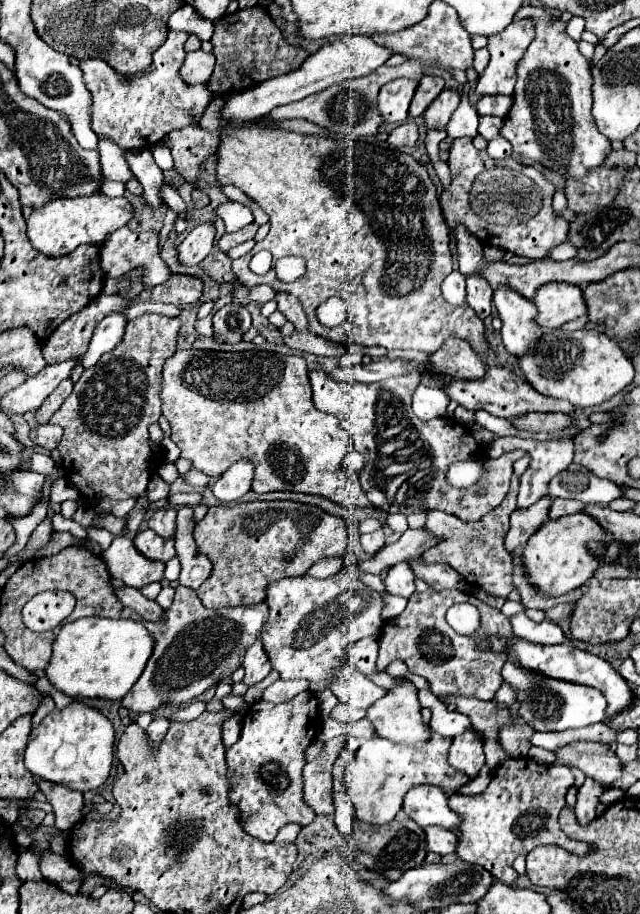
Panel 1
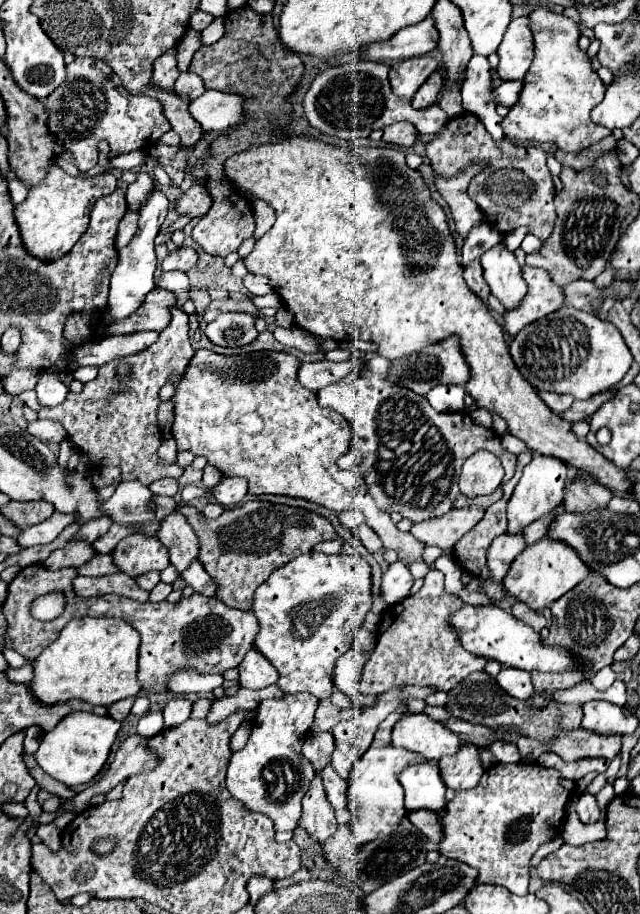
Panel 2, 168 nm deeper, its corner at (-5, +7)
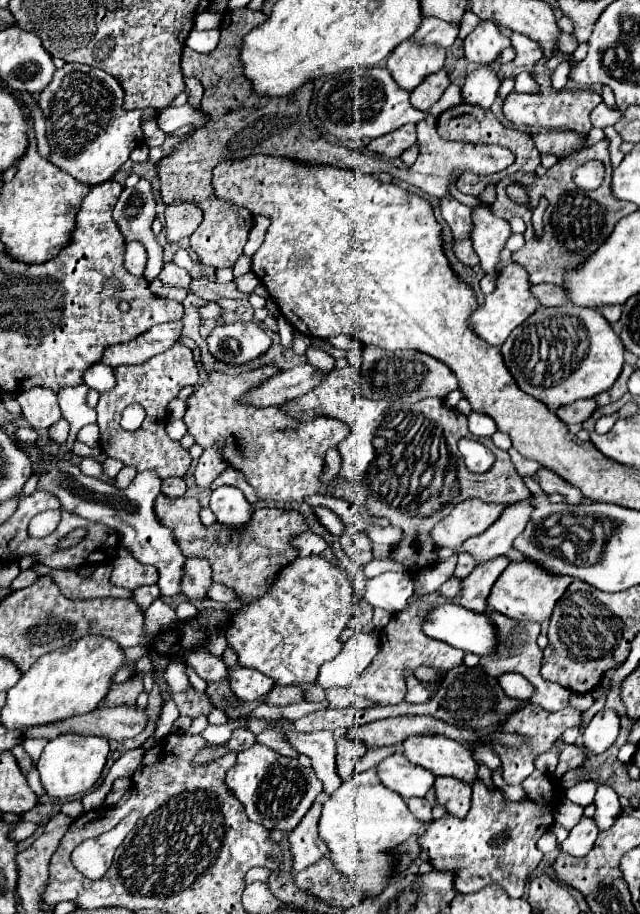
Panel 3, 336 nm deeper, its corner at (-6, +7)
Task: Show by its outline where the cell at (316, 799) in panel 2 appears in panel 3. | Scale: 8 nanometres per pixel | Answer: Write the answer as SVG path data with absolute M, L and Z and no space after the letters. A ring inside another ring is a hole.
M314 803L310 811L304 815L302 823L288 835L290 853L292 853L292 873L314 865L322 859L328 851L322 839L318 837L318 817L320 817L320 803Z

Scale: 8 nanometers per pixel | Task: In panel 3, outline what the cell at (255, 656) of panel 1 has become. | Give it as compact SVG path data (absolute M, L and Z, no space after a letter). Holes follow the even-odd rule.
M236 667L234 671L230 671L228 681L230 681L230 691L242 701L256 701L262 695L266 695L274 685L270 677L250 667Z

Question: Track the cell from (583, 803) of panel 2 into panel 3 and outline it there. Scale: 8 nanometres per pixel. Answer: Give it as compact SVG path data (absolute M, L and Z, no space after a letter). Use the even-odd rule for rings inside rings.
M582 817L582 821L560 843L560 849L568 855L586 855L594 847L596 837L598 837L598 829L596 829L594 819Z

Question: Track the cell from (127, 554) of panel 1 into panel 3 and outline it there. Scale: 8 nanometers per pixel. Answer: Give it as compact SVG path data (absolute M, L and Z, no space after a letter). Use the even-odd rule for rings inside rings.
M144 585L144 587L138 587L134 591L134 597L132 599L138 603L140 611L146 611L146 607L150 607L150 603L154 599L158 599L158 597L160 597L160 591L158 591L156 585Z

